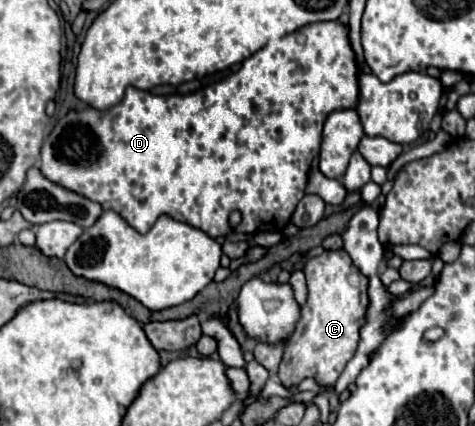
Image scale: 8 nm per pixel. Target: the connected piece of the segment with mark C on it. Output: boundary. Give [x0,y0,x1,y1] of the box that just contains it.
[279,251,367,389]

